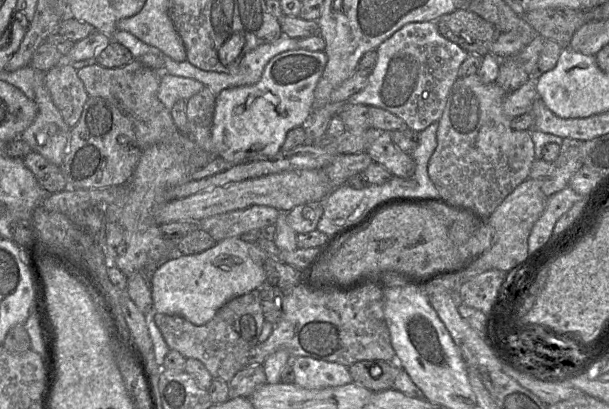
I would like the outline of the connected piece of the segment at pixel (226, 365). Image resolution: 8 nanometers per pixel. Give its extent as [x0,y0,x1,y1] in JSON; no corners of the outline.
[153,289,265,383]

